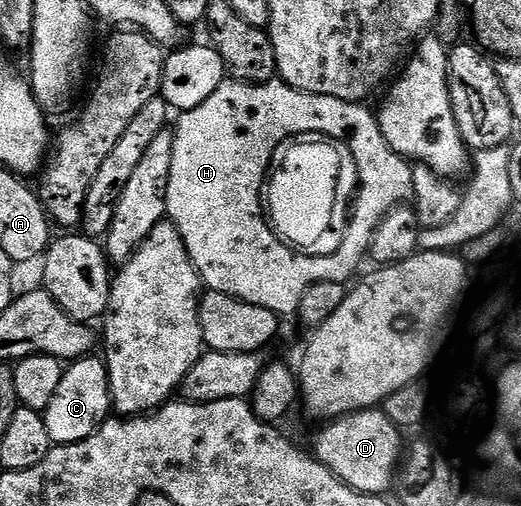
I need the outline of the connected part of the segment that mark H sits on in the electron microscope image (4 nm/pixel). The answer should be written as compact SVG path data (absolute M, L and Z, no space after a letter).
M275 78L269 80L266 84L241 84L238 80L230 80L223 82L211 96L204 98L204 102L200 102L200 106L195 108L187 108L181 113L183 115L178 120L178 125L172 128L174 133L174 141L172 142L172 168L168 174L168 194L166 195L166 215L169 223L174 224L176 230L180 232L180 238L184 242L184 246L188 250L188 254L192 258L192 262L196 266L198 275L202 277L202 283L211 292L219 292L220 294L228 294L235 296L238 300L243 300L249 304L256 306L264 306L264 310L272 310L279 318L286 318L286 316L293 317L298 310L298 303L300 298L304 298L304 290L308 290L308 286L312 286L316 282L336 282L342 284L346 279L353 274L358 268L358 263L363 259L367 259L370 250L370 238L378 223L382 221L383 217L387 216L393 208L405 205L407 201L413 197L413 167L403 157L397 156L392 150L392 146L388 146L388 142L384 138L384 134L378 125L378 117L373 111L369 112L366 109L365 103L359 102L353 104L347 100L340 98L328 98L320 94L308 94L296 90L292 86L283 84L281 79Z

